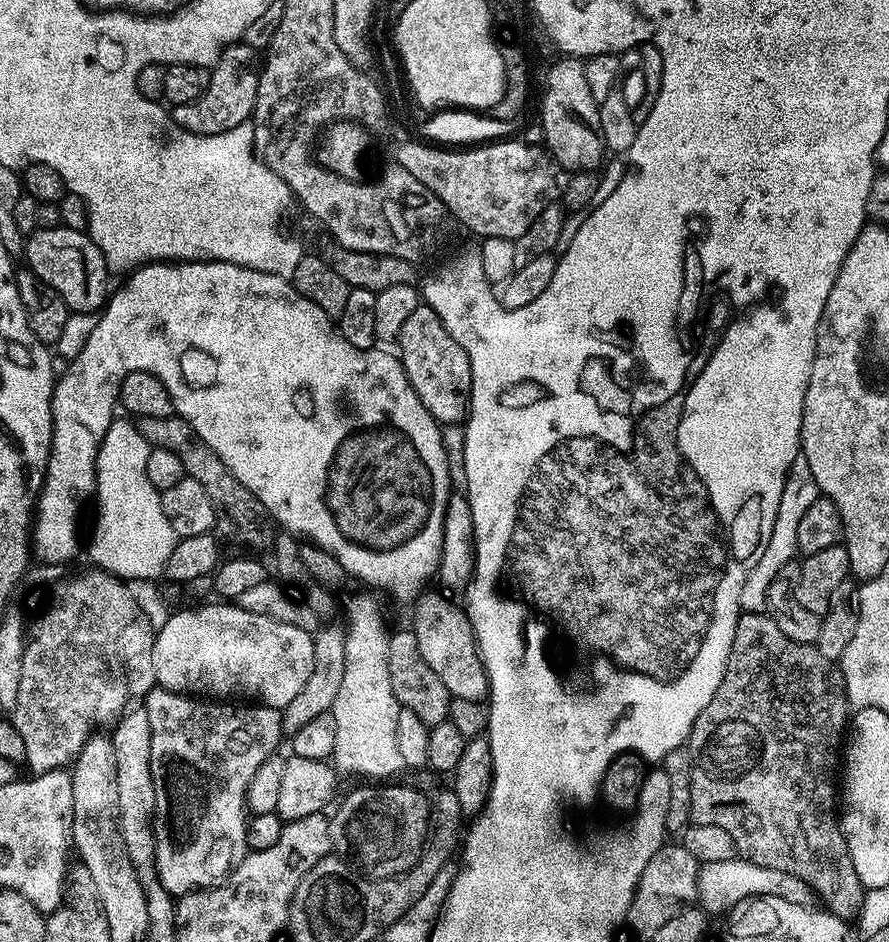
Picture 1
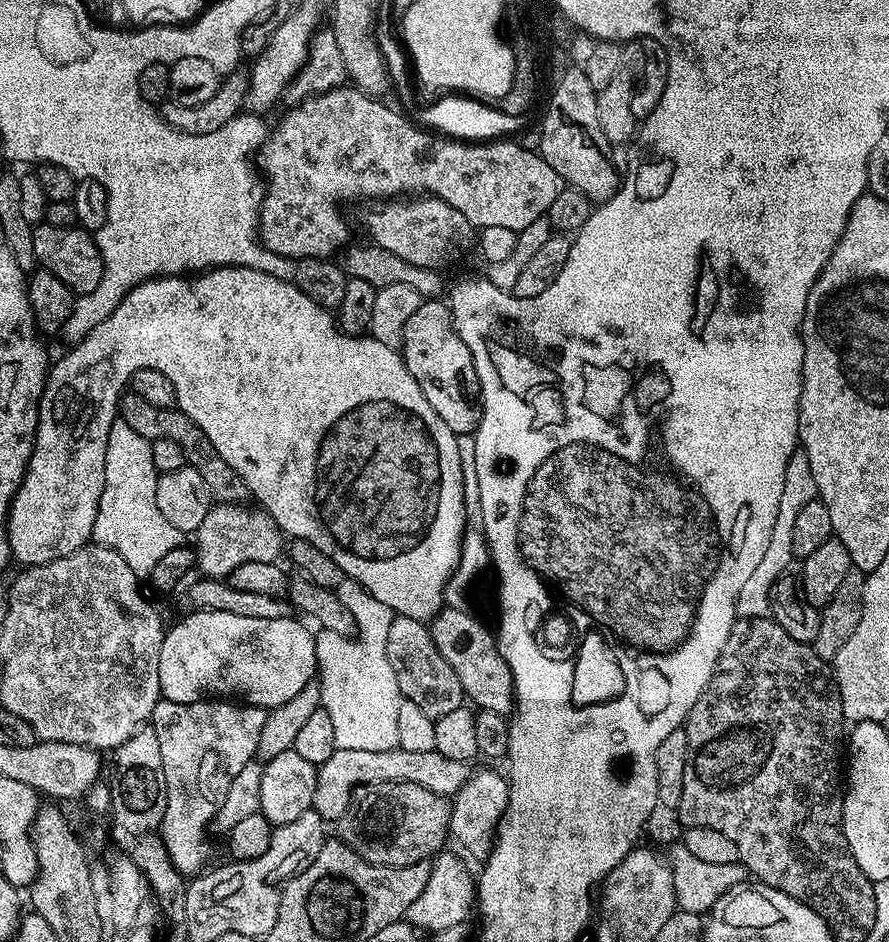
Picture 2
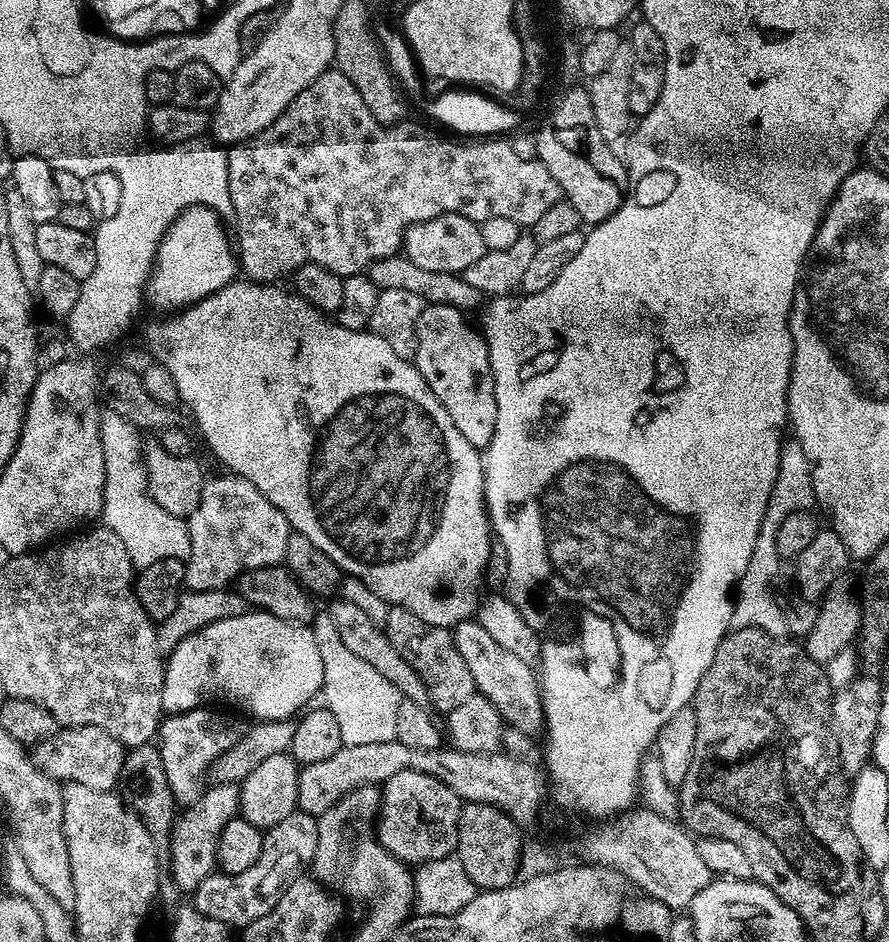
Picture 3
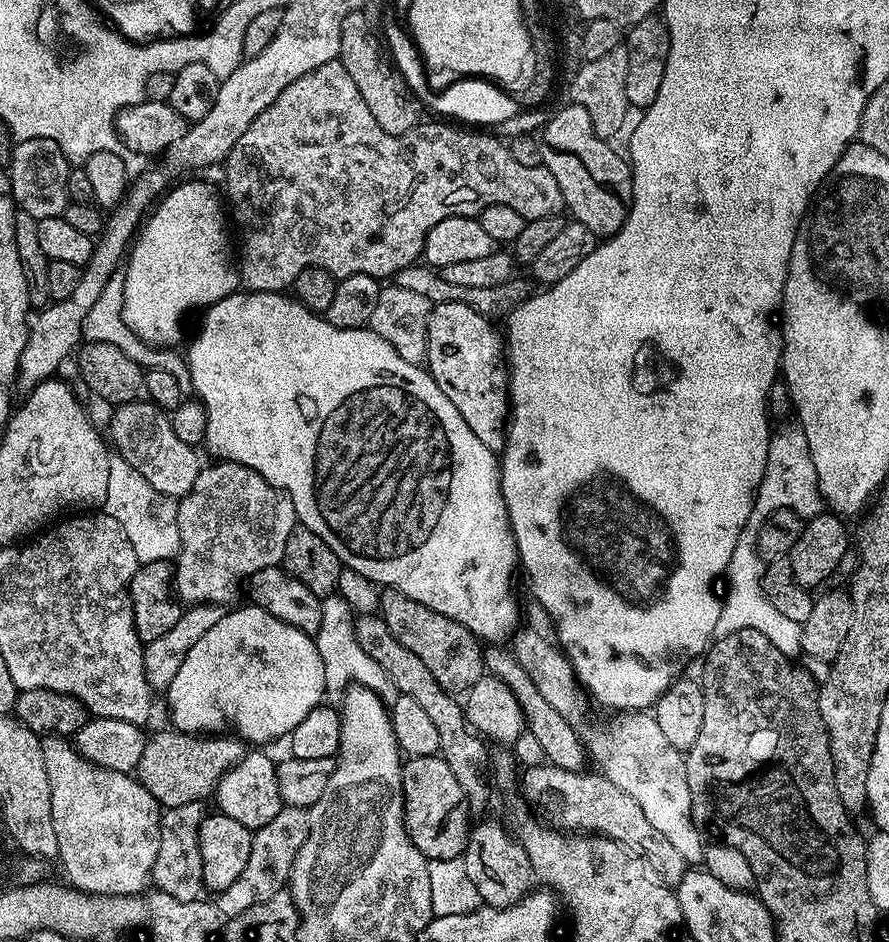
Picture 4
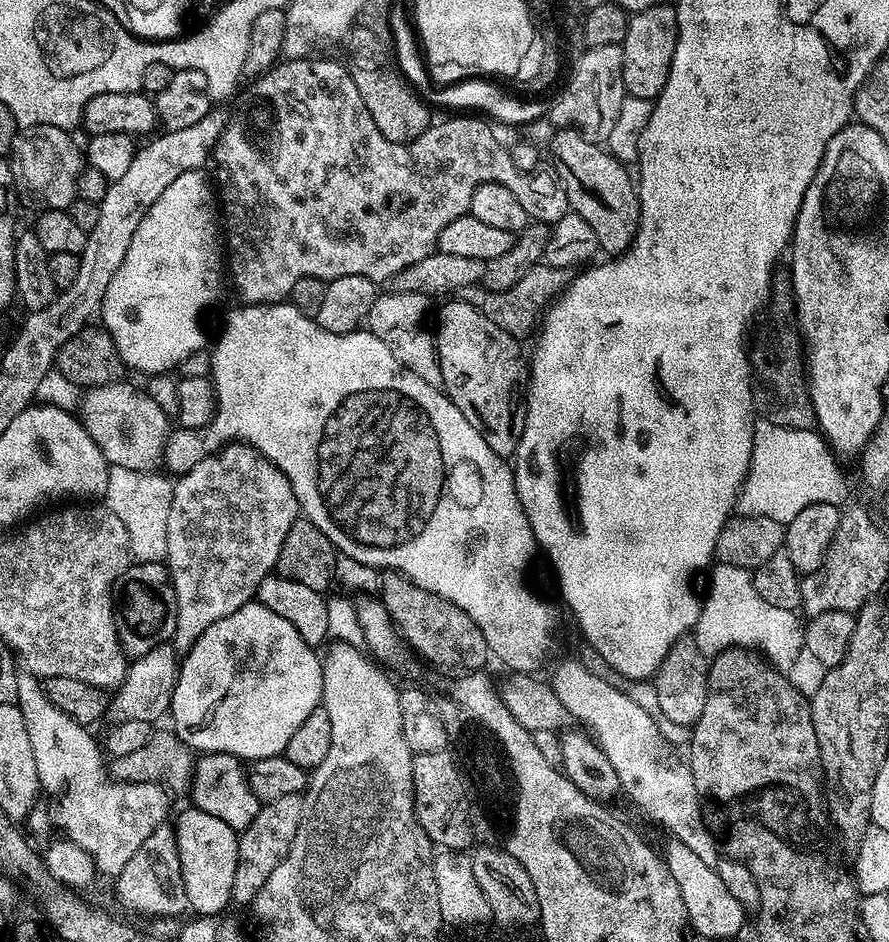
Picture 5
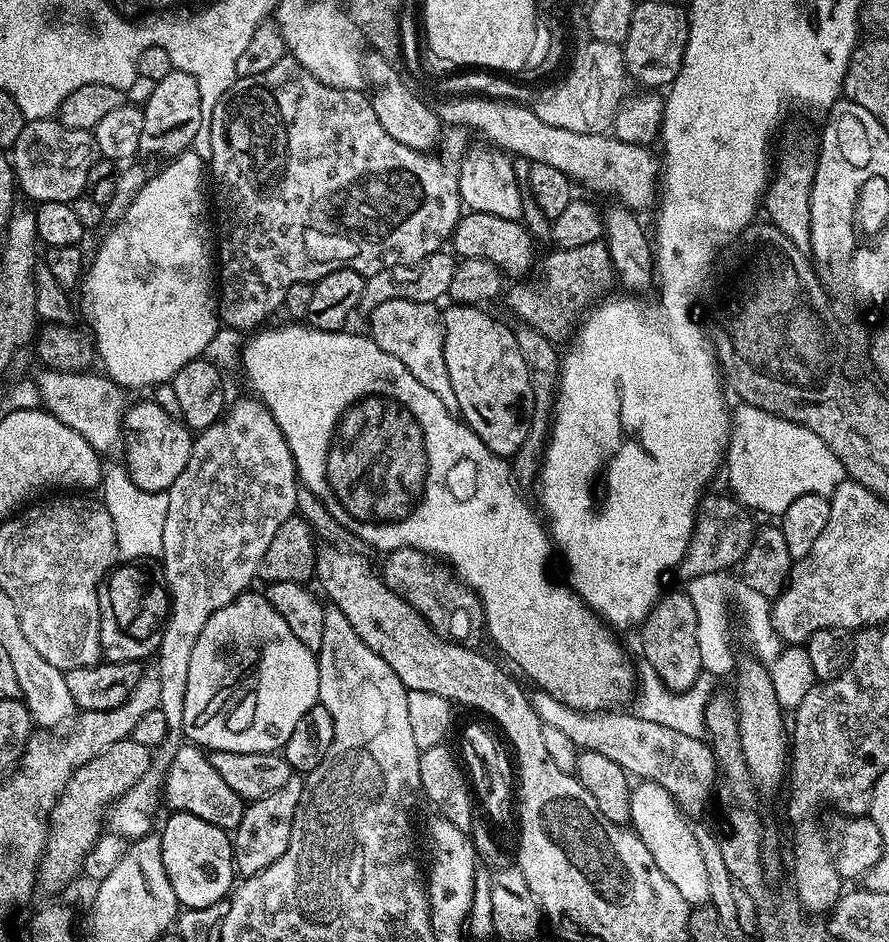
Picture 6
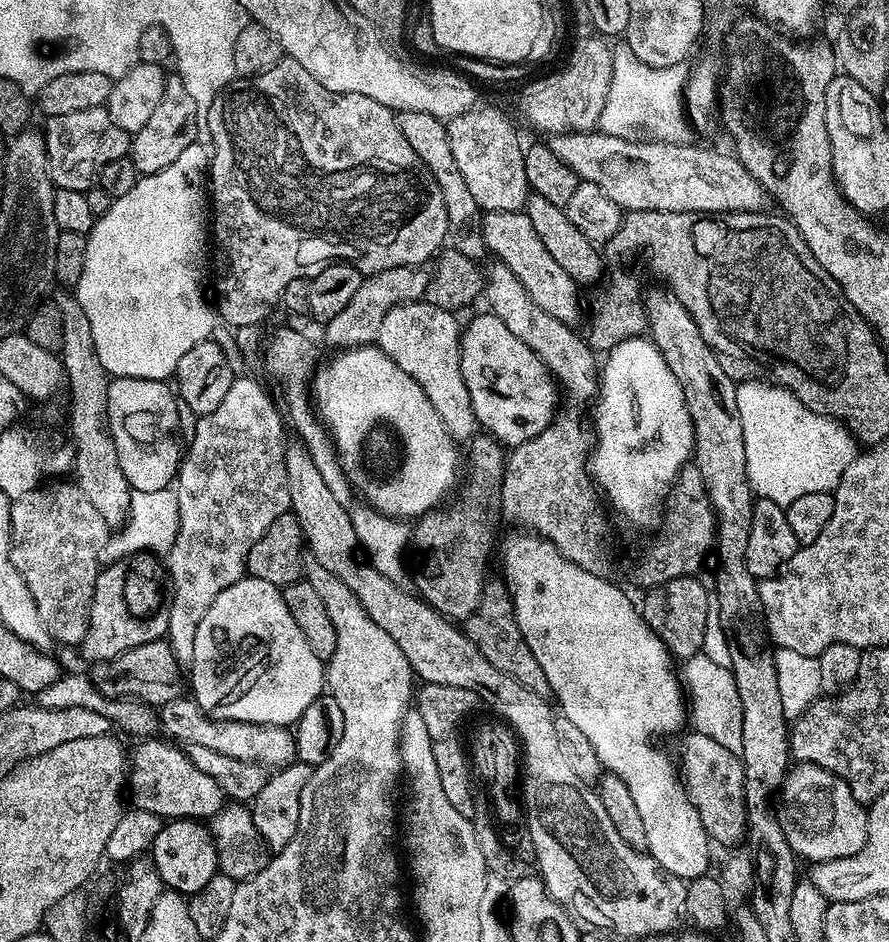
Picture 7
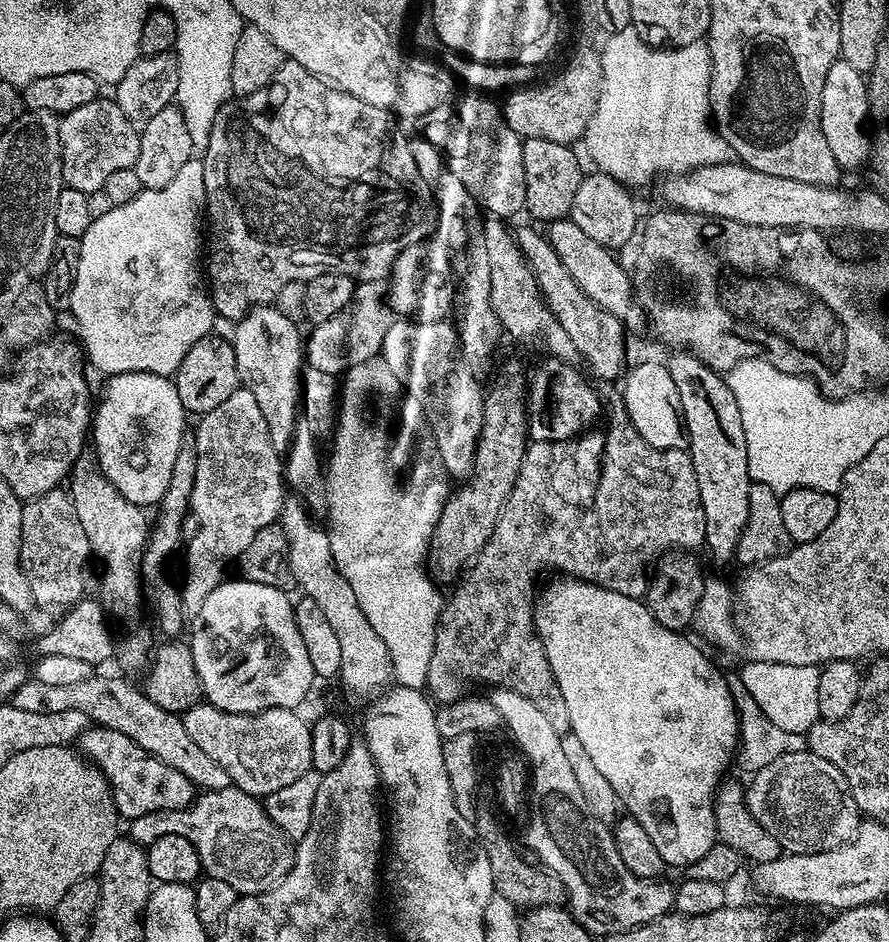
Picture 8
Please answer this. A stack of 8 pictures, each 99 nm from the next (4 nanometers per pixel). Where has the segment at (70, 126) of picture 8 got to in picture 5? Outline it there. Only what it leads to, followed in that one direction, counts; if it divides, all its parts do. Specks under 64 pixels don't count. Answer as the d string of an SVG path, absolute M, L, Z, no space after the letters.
M30 126L20 128L16 133L10 163L12 166L12 186L16 189L17 197L28 208L35 210L48 208L67 209L77 197L76 183L81 168L85 167L86 160L82 155L82 148L72 141L73 133L58 126Z

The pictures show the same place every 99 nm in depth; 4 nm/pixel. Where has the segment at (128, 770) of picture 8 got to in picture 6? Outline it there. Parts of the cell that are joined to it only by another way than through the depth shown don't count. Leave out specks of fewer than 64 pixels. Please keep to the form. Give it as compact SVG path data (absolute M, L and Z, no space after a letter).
M184 742L171 755L168 773L163 773L162 776L163 803L168 803L172 812L189 812L219 828L235 830L238 822L242 822L246 801L234 794L222 774L214 770L208 761L208 752L191 742Z

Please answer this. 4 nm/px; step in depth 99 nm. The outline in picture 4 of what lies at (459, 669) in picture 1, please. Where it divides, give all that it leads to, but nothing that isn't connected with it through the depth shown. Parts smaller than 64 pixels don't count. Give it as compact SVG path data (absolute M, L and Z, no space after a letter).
M492 646L489 649L484 652L484 667L489 673L500 676L510 686L510 690L517 698L521 710L524 711L534 738L538 738L538 742L542 742L545 761L562 770L570 770L571 772L585 771L586 744L583 739L580 741L580 736L576 733L577 729L574 725L566 718L562 718L562 714L558 714L558 710L554 710L554 706L550 706L550 702L546 702L546 698L542 698L538 686L534 686L534 678L530 678L530 674L526 674L526 670L516 661L511 651L500 646Z

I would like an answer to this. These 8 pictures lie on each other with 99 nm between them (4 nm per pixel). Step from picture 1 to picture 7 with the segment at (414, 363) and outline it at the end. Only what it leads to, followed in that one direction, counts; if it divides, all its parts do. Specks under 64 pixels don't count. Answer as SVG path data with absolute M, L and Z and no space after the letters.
M485 314L476 316L469 324L463 325L460 334L460 369L462 382L470 392L470 406L474 406L477 425L501 446L517 448L522 442L530 442L530 438L542 434L542 430L552 424L562 400L556 381L552 379L538 354L534 354L534 350L530 350L526 342L518 342L518 338L514 338L514 334L510 334L510 330L502 326L502 318Z

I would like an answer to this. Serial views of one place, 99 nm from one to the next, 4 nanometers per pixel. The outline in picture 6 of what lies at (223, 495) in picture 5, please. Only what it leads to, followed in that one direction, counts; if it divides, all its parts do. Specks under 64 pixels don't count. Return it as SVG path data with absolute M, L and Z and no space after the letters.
M255 398L249 400L240 400L236 405L229 407L227 411L221 415L219 420L209 426L209 428L201 431L199 435L193 439L192 453L186 462L186 470L182 470L182 474L178 474L178 478L174 478L174 482L168 487L168 505L166 506L166 527L162 530L162 571L164 573L164 582L168 586L168 594L170 597L170 611L168 614L168 624L164 628L162 634L162 642L160 643L160 651L158 653L158 669L161 676L161 700L160 712L164 715L164 721L168 724L169 731L166 736L166 744L169 749L175 750L182 743L182 736L179 731L183 729L184 719L182 718L182 710L184 709L184 695L186 694L186 674L190 674L190 653L194 651L194 642L198 642L198 634L202 634L202 626L206 626L206 622L210 622L210 618L218 610L222 610L222 606L226 606L230 602L234 602L234 598L238 598L244 592L249 591L253 587L252 579L257 579L260 563L266 554L266 546L270 546L270 541L274 538L274 534L278 534L278 526L282 526L282 522L286 522L290 517L297 515L296 508L296 488L298 489L298 477L296 475L296 463L290 454L290 446L286 442L286 438L282 434L282 430L278 426L278 422L274 422L274 418L270 414L268 407L261 404Z

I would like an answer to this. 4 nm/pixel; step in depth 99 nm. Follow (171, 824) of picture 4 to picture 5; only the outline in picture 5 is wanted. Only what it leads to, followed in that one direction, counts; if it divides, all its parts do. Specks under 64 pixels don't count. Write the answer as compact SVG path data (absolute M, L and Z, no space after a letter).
M162 823L154 828L134 857L115 877L116 896L121 906L151 918L177 918L182 915L189 905L180 870L175 829L169 823Z

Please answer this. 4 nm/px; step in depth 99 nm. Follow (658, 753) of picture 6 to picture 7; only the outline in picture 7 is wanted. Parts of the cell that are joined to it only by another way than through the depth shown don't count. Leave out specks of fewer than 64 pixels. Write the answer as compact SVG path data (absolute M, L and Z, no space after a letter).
M690 732L684 737L676 762L679 777L688 801L698 812L703 829L711 843L730 848L742 844L747 835L747 808L745 806L745 776L740 759L712 739Z

